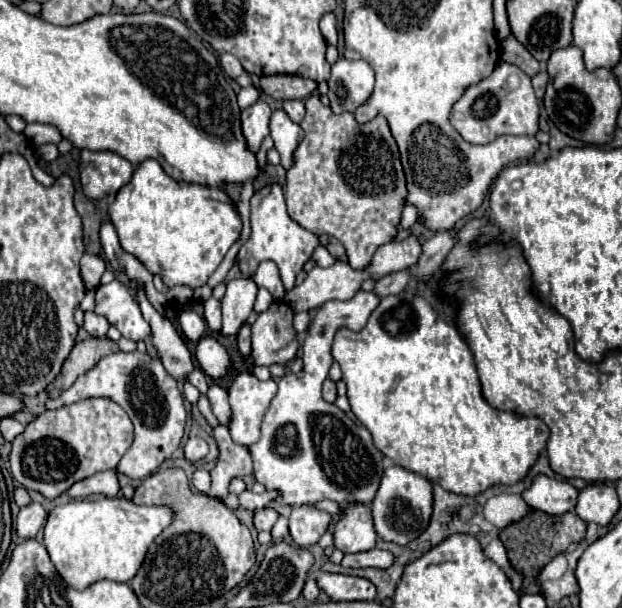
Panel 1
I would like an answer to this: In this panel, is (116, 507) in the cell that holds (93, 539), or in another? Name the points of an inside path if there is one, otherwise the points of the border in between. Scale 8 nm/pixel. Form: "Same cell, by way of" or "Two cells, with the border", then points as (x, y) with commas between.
Same cell, by way of (110, 528)

